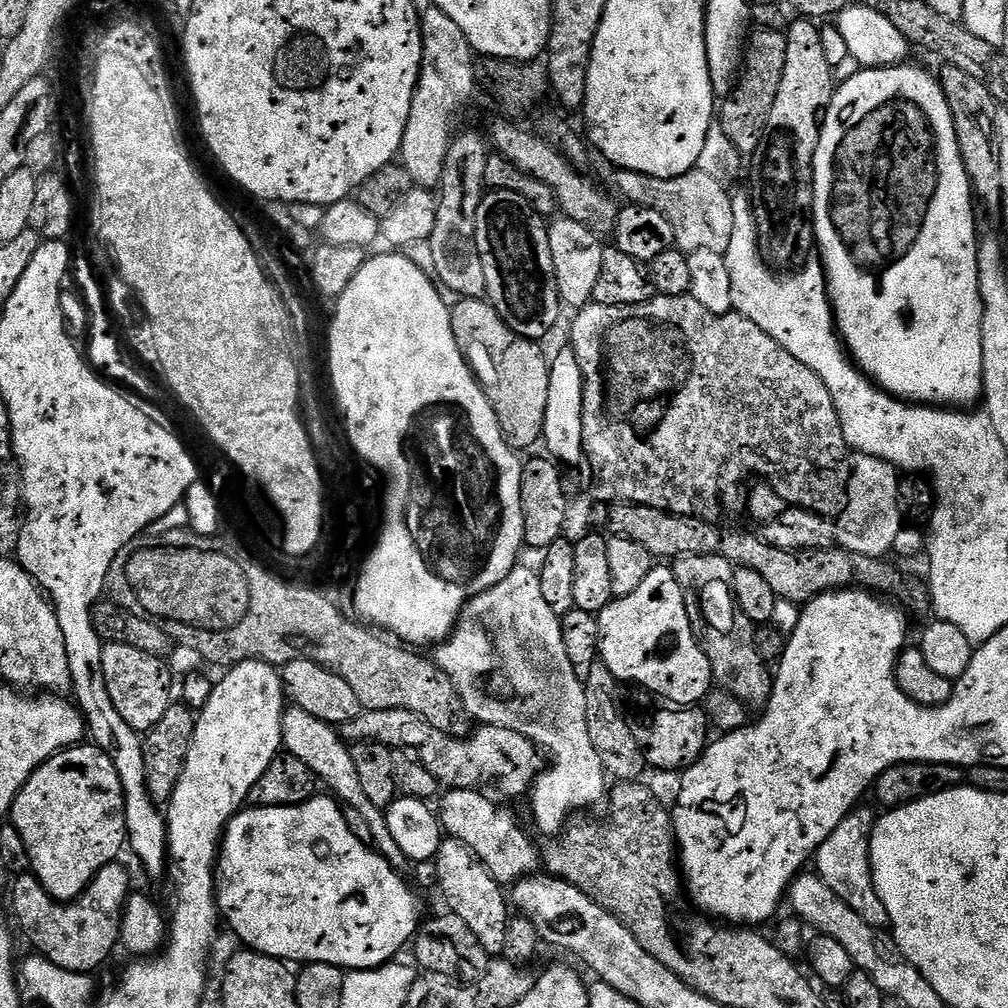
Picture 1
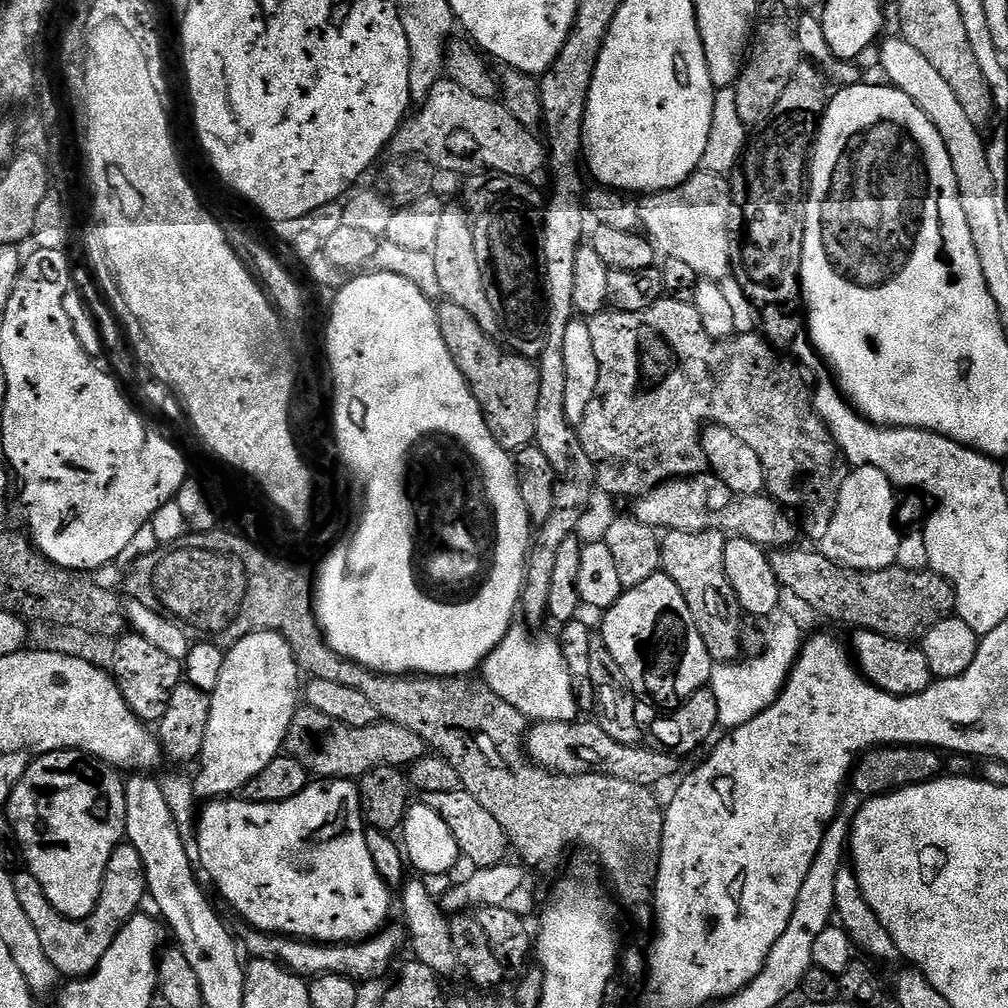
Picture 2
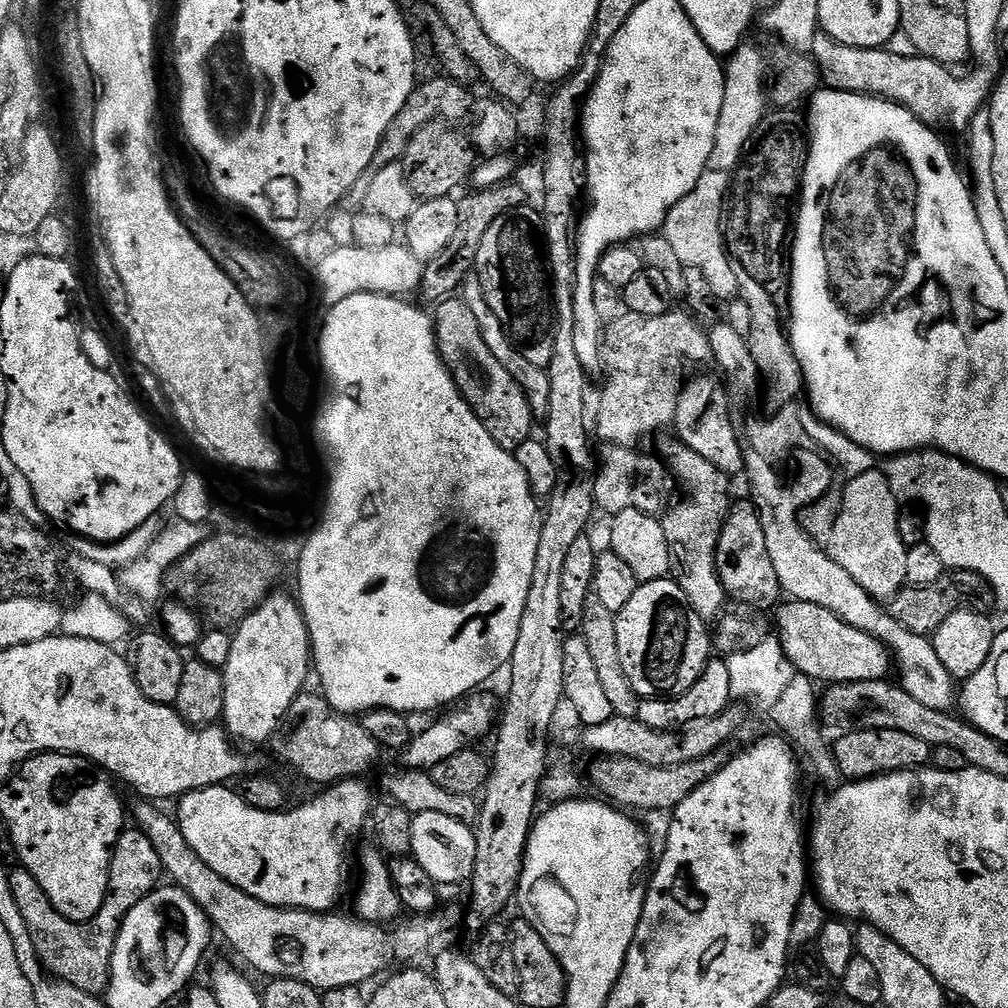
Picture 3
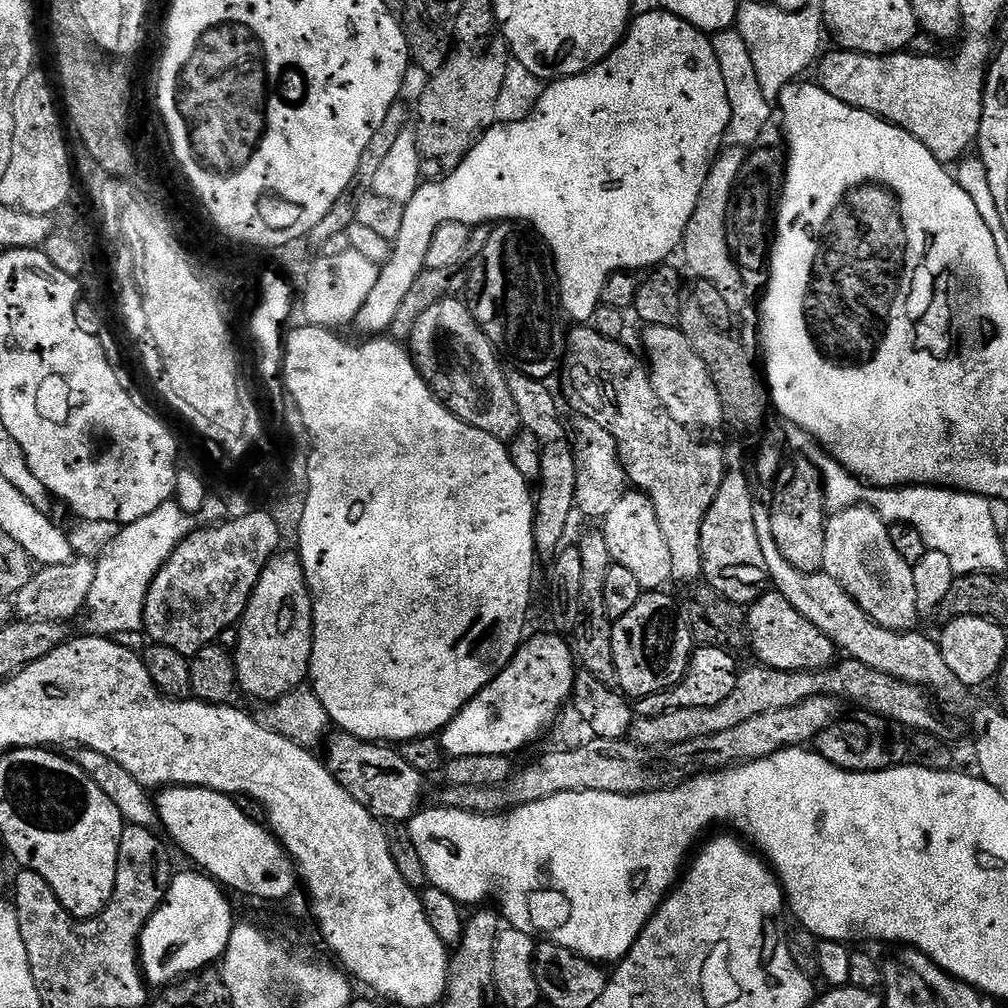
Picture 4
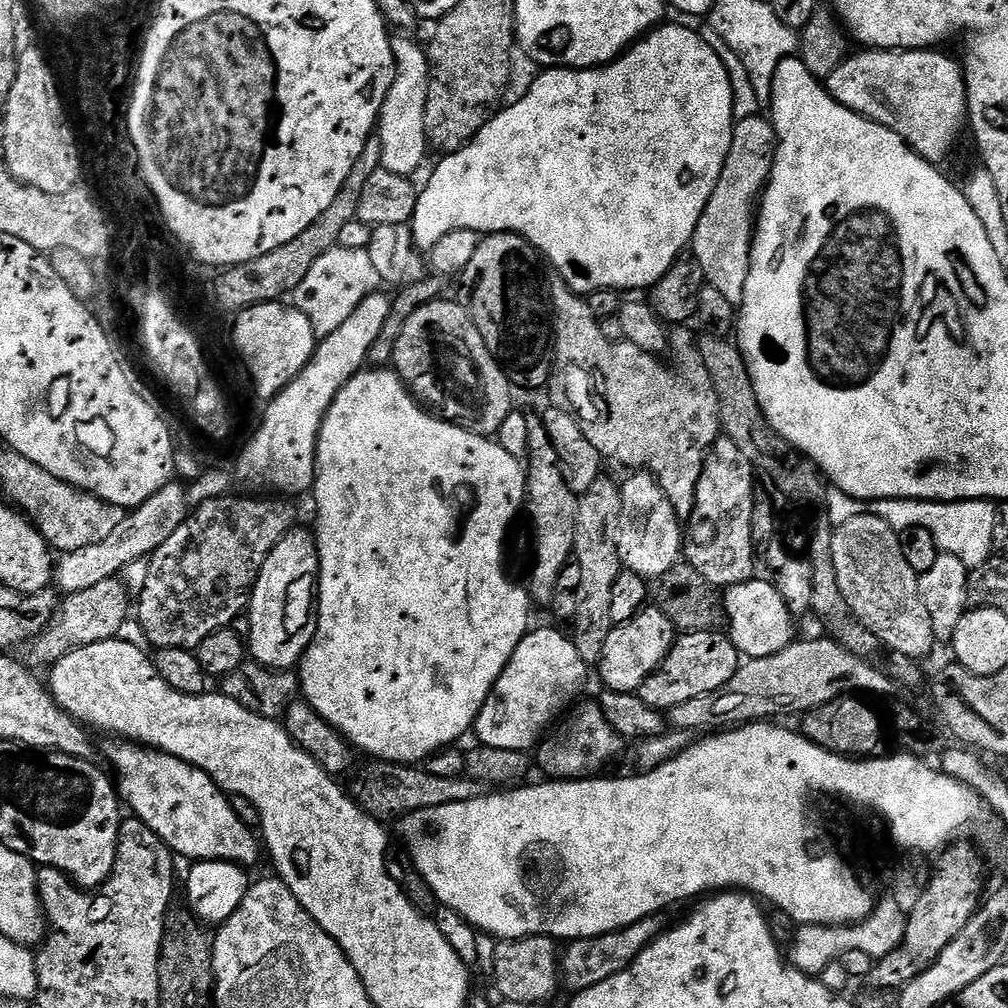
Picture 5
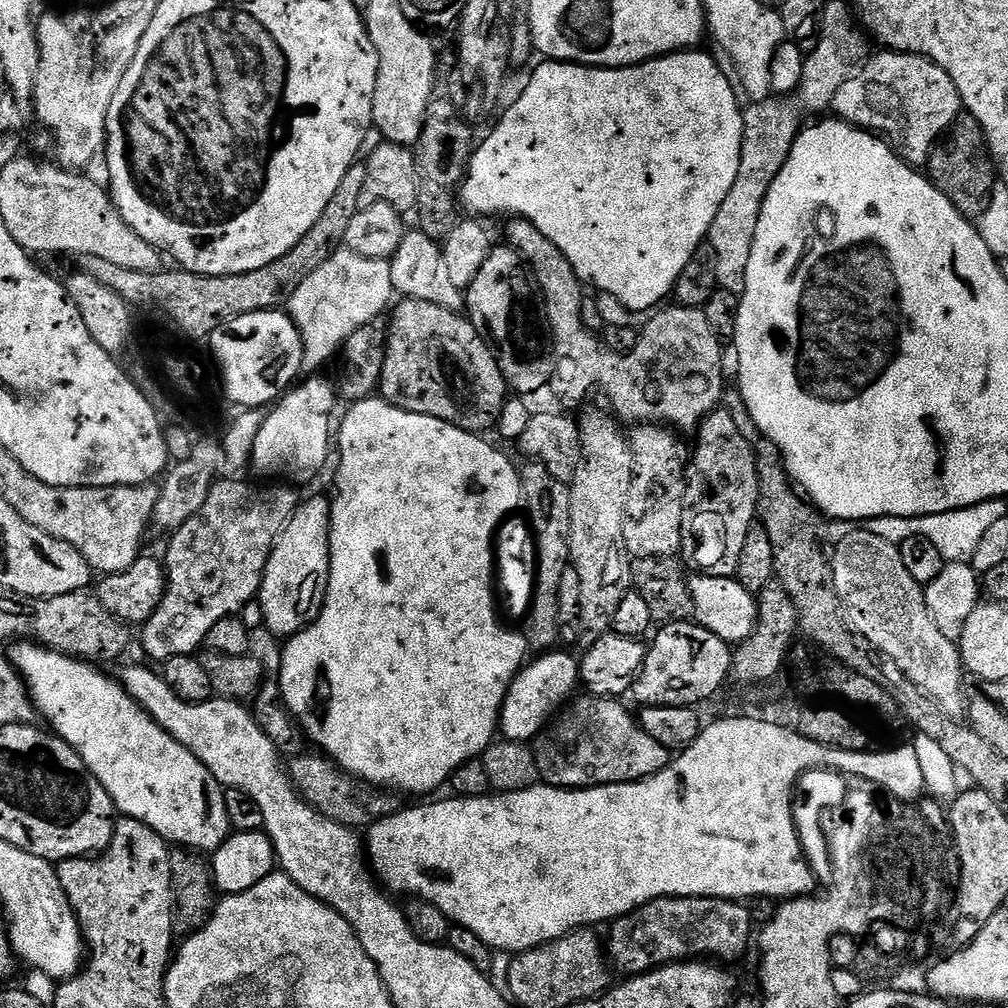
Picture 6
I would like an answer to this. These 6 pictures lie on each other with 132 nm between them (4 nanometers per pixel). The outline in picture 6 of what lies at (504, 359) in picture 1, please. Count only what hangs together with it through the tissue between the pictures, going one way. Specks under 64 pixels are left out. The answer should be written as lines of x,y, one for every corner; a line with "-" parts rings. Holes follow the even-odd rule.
421,300
399,301
391,313
392,325
386,328
386,343
384,345
384,365
380,375
378,392
383,399
395,408
401,408
414,414
429,416
435,420
444,420
467,432
477,434
487,433
487,428
495,429
500,423
502,406
509,399
510,389
498,362
494,358
488,343
480,337
476,327
472,325
467,315
459,311
445,308
434,302

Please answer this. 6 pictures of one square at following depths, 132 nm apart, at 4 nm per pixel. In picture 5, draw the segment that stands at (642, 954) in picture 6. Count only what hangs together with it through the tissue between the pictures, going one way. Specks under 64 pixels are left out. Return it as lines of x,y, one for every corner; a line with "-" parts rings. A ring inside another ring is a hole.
660,914
647,916
622,930
614,930
610,934
571,941
565,947
568,948
565,952
563,949
558,960
563,987
565,984
570,990
569,993
575,994
590,986
598,986
598,982
606,982
606,978
614,978
614,974
629,968
634,958
638,958
638,954
642,954
642,950
646,950
646,946
654,943
660,937
660,933
665,931
664,918

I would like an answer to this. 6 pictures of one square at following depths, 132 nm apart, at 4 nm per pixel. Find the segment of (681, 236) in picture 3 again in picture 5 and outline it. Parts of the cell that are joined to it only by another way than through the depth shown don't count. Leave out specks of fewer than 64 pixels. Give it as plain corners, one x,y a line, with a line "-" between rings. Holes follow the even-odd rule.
757,114
745,120
735,121
732,130
730,154
726,154
726,166
722,166
722,174
718,178
718,186
714,186
714,194
710,194
710,202
706,202
706,210
702,210
702,218
698,218
698,226
692,235
691,255
697,266
704,271
707,287
719,290
732,304
740,306
746,294
746,278
750,274
752,261
752,237
754,221
758,216
758,201
772,177
772,167
776,161
776,131
771,119

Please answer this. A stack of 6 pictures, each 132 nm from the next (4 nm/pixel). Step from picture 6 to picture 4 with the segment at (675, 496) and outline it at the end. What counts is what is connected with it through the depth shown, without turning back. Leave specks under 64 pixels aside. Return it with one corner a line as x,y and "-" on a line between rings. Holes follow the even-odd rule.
629,490
618,502
614,510
610,510
608,516
603,517
602,531
606,538
606,546
610,546
610,558
612,563
618,566
626,566
631,570
638,586
645,590
660,590
665,587
664,583
672,580
672,567
670,566
670,545
666,542
666,534
662,534
662,522
658,520
658,510
654,508
654,502
645,492

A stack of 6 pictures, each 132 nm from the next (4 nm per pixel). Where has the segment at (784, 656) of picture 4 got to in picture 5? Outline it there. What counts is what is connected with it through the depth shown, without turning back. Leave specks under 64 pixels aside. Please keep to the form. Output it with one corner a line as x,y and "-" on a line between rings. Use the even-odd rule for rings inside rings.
753,578
730,586
723,589
722,599
726,617
726,635
739,647
741,657
750,660
770,658
778,654
778,650
786,650
786,646
790,646
793,640
797,639
797,621
786,606
786,602
782,602
782,594
778,594
771,579

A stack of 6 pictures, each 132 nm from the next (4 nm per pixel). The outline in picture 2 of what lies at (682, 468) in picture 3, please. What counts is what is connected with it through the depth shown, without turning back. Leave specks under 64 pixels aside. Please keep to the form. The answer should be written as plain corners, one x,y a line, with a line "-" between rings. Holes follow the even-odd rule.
669,531
660,542
660,568
663,575
669,576
682,590
682,598
686,598
686,606
690,606
690,614
698,626
698,634
702,634
702,642
706,642
706,650
713,661
729,662
736,655
740,656
741,621
736,621
736,615
741,615
742,609
730,582
726,578
726,562
724,561
725,533
715,532
674,532

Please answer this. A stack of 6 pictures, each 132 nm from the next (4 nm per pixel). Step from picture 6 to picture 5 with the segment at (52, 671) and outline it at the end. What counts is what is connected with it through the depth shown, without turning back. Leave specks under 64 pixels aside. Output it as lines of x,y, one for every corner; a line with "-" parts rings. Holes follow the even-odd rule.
116,742
109,750
112,759
111,771
116,771
118,781
118,795
125,805
132,807
131,815
141,820
158,838
168,843
177,857
185,856
188,862
201,860
228,860
232,864
249,866
262,856
262,844
257,833
248,828
238,814
234,814
231,799
223,788
216,785
215,780
205,774
200,768
174,758
169,752
160,752
156,748
141,746
136,742

